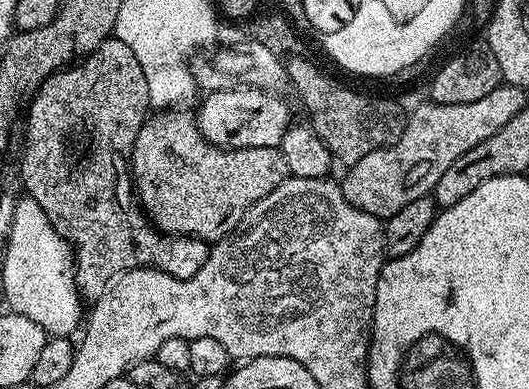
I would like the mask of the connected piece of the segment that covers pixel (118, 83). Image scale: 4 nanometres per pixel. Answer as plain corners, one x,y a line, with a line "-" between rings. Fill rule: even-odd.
106,38
100,48
96,48
77,64
68,65
48,76
48,80
44,80
44,84
34,91
29,102
24,110
26,143
22,146
22,163
18,166
18,174
26,189
23,191
32,200
36,200
55,232
70,243
74,256
74,280
81,297
96,300
119,274
128,270
153,268
180,280
196,276
210,255
210,246
198,238
163,236
148,221
132,189
127,156
132,152
136,136
140,136
140,128
152,110
148,80
144,80
144,70
140,68
132,48
128,48
128,44
119,38
-
73,130
95,130
98,133
94,150
87,152
86,159
79,166
74,166
73,156
66,154
66,134

